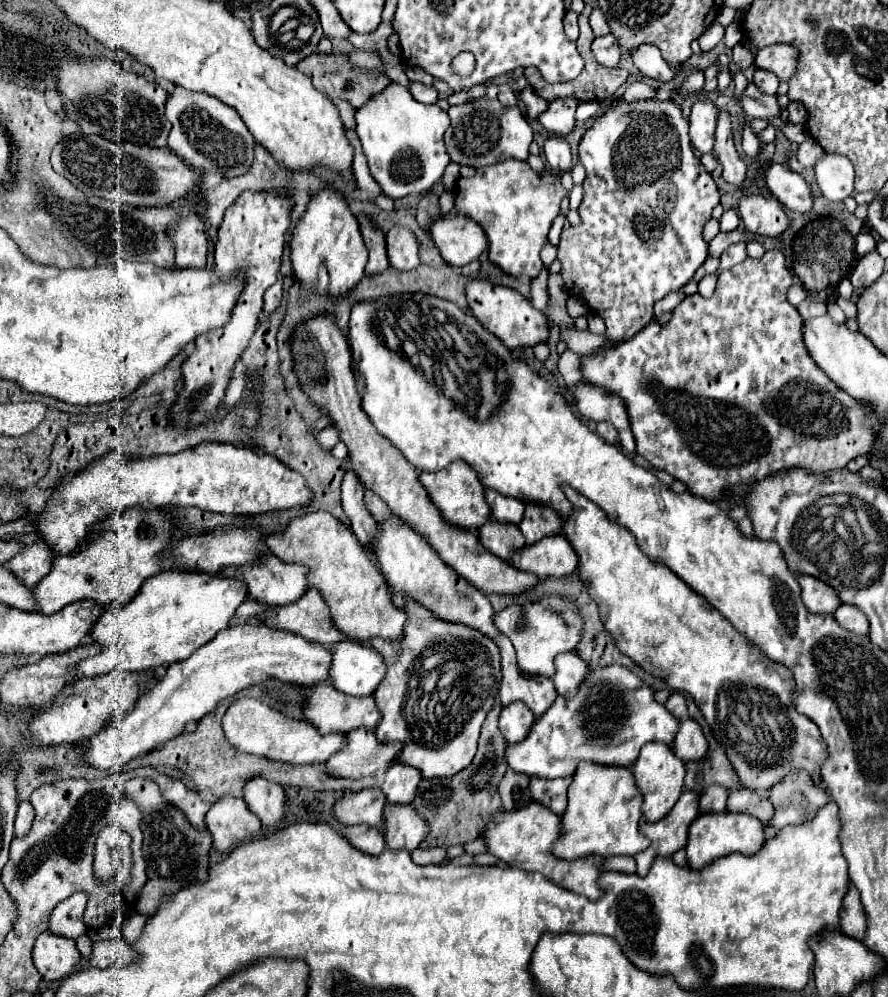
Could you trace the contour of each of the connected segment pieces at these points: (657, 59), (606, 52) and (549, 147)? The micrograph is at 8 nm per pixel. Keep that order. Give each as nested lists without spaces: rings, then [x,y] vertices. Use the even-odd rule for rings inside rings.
[[[641,44],[641,48],[635,48],[635,52],[629,52],[629,54],[637,70],[647,78],[669,82],[675,76],[675,72],[661,58],[661,52],[653,44]]]
[[[609,34],[603,38],[595,38],[591,48],[593,48],[593,54],[599,64],[603,64],[603,66],[617,66],[619,64],[621,48],[619,48],[619,44],[615,44],[615,36]]]
[[[549,138],[543,146],[543,152],[545,152],[545,158],[547,158],[551,170],[555,170],[559,174],[565,174],[573,168],[571,148],[563,138]]]

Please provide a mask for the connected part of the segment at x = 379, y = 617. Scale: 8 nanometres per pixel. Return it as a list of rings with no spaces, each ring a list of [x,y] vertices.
[[[309,512],[293,518],[283,532],[267,536],[265,546],[279,560],[287,564],[303,564],[307,568],[309,586],[315,586],[321,592],[329,606],[333,626],[351,640],[365,644],[375,636],[385,640],[397,640],[403,636],[403,624],[407,618],[405,612],[395,608],[387,582],[369,552],[363,550],[353,532],[331,514]]]

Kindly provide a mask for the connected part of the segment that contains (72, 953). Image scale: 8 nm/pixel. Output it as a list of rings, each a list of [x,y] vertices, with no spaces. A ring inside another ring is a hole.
[[[43,932],[33,948],[33,962],[45,980],[63,980],[77,968],[81,954],[75,940]]]

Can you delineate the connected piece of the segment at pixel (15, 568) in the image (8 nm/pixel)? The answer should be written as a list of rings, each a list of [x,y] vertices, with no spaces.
[[[41,542],[29,544],[25,546],[19,554],[15,554],[5,568],[23,584],[29,588],[35,588],[35,584],[39,584],[39,580],[49,572],[51,568],[51,560],[55,558],[55,554]]]

